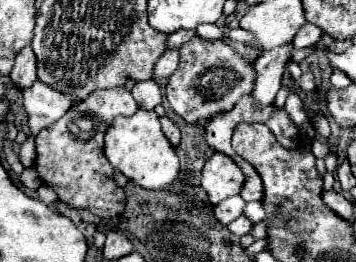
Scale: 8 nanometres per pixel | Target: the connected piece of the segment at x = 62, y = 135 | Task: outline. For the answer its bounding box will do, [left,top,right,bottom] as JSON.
[34,88,138,218]

